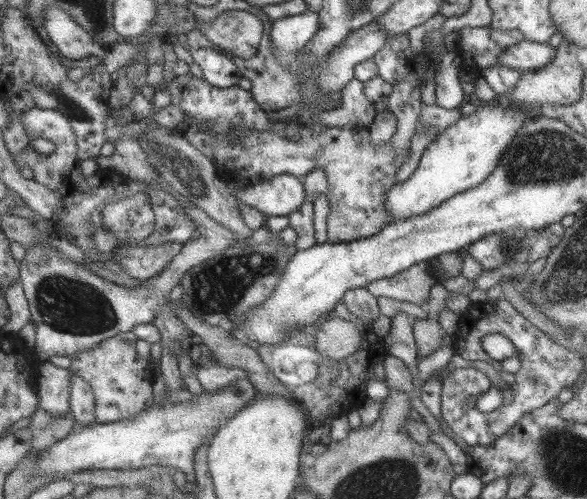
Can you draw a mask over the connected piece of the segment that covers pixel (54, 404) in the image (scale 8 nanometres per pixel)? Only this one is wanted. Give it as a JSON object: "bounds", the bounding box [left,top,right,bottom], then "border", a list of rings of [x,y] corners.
{"bounds":[40,361,73,419],"border":[[[50,361],[40,368],[40,404],[55,419],[65,419],[72,412],[73,375],[71,368],[60,368]]]}

